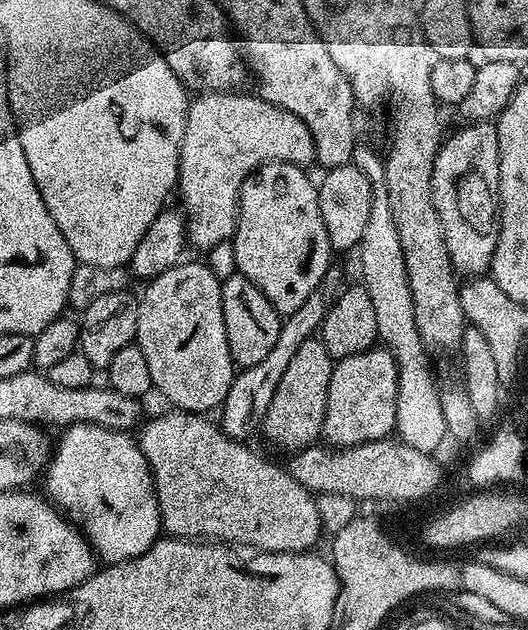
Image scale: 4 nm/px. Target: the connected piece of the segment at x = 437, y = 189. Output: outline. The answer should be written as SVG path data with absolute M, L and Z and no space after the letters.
M491 122L469 123L441 142L432 170L432 196L442 217L446 249L453 268L464 277L480 277L491 268L500 236L498 133Z

